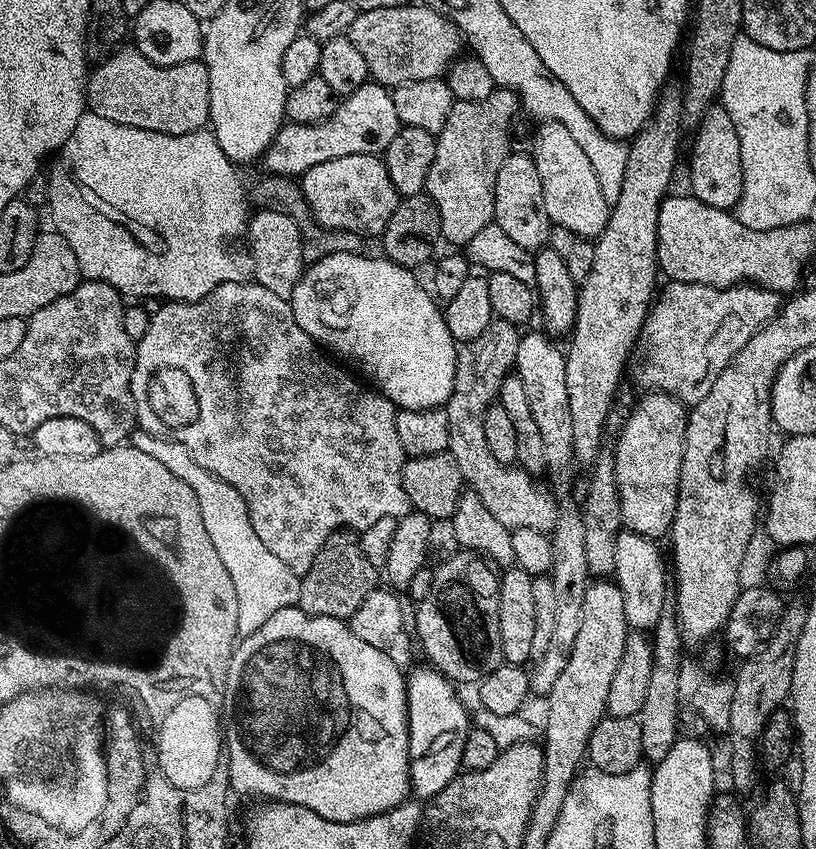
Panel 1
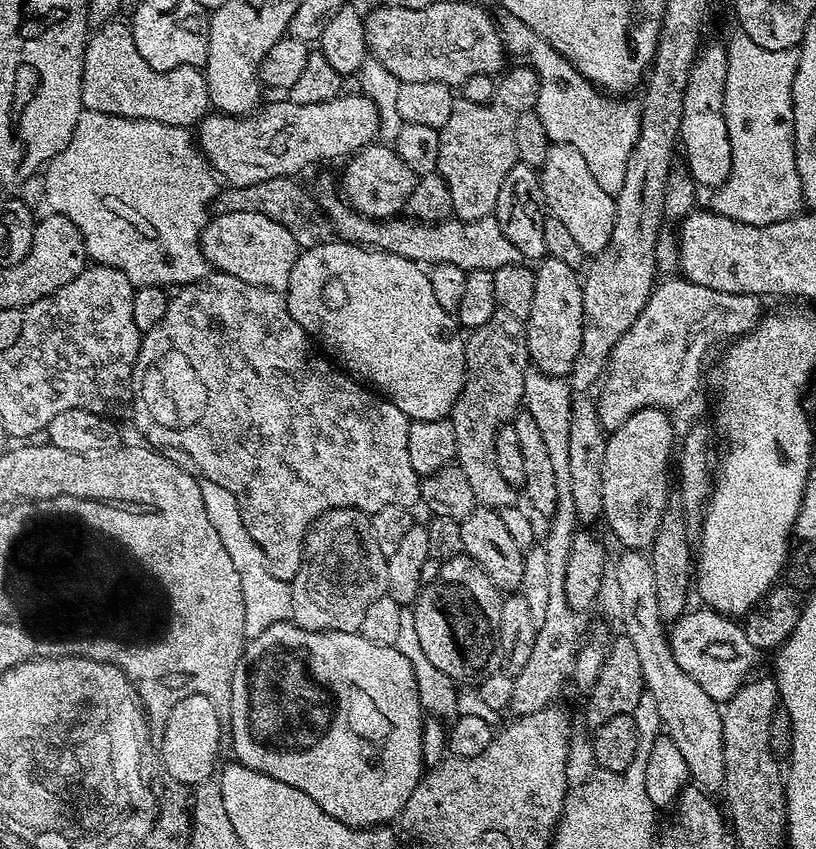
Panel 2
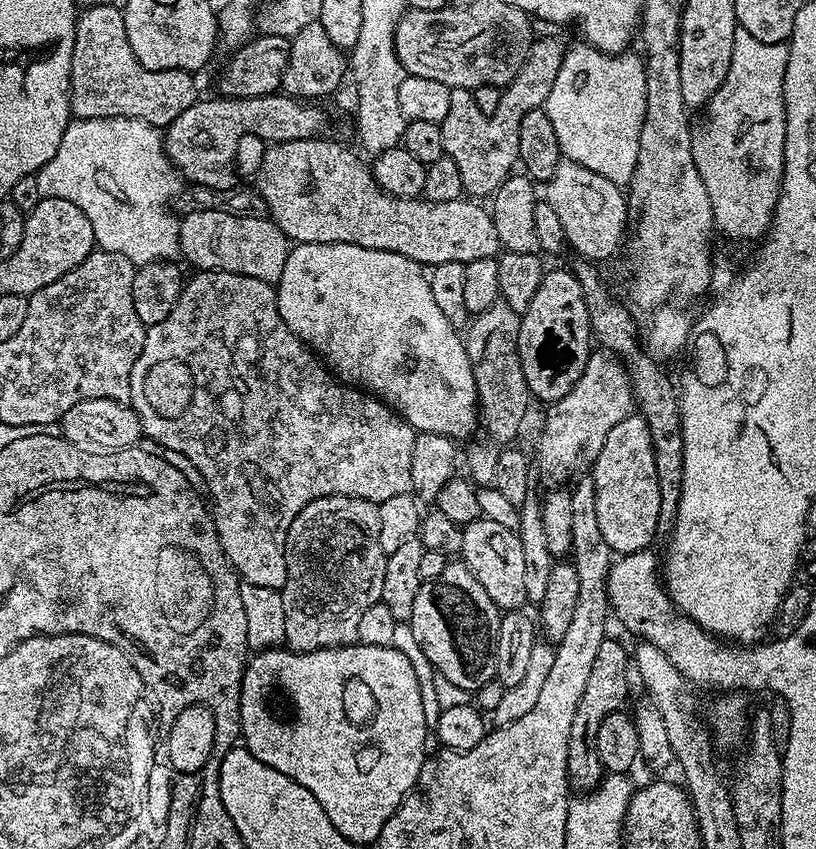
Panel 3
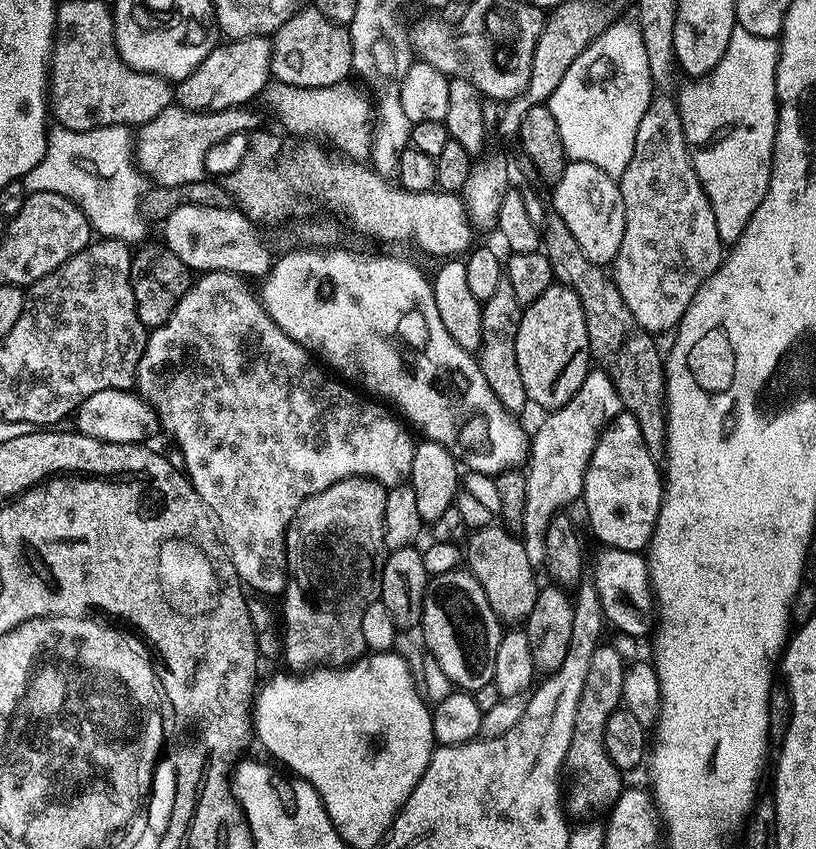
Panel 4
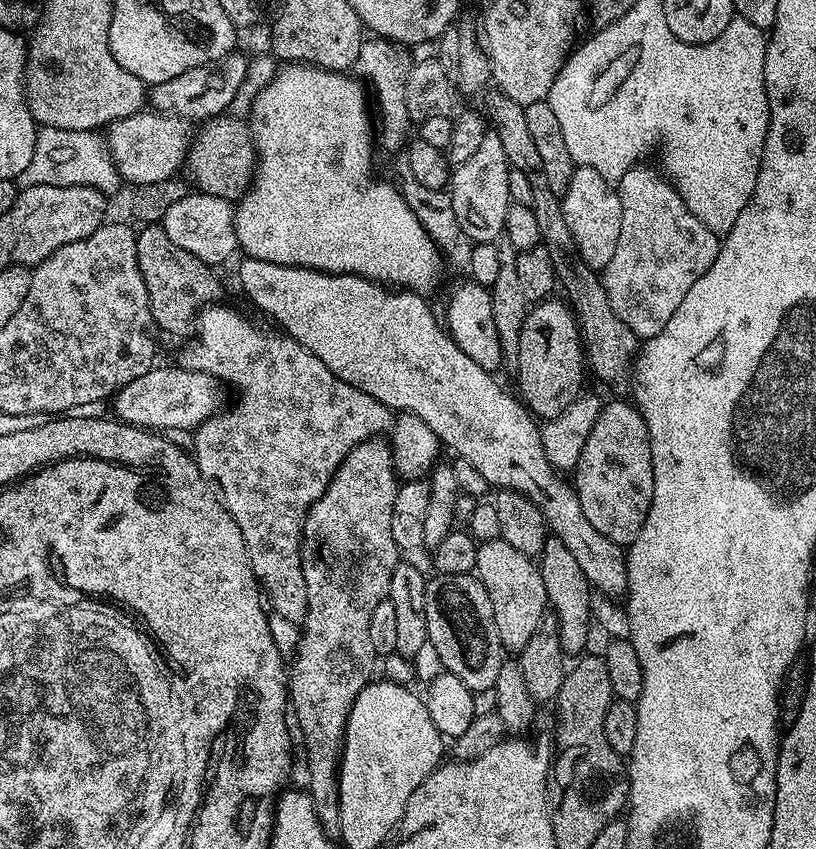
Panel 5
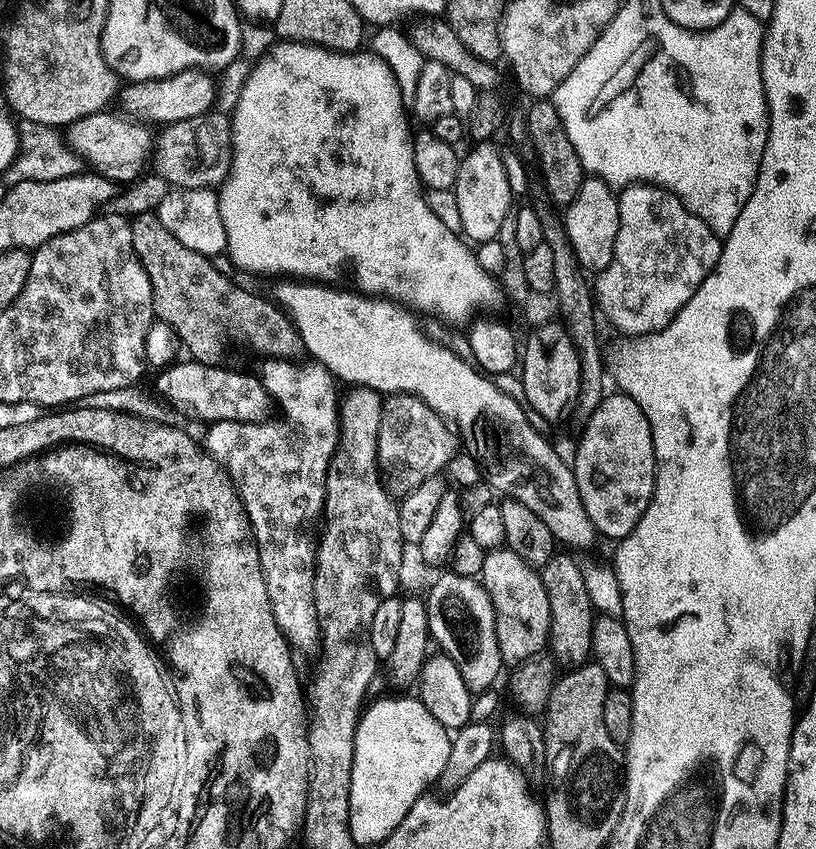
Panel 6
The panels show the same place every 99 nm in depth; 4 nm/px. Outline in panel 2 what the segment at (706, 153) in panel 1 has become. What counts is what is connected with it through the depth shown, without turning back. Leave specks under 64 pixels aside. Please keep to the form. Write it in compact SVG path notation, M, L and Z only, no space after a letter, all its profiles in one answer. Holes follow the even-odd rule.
M705 43L701 47L700 51L696 53L696 61L692 64L692 69L690 70L690 78L686 82L686 94L682 98L682 126L680 127L680 134L678 137L679 143L682 145L682 154L684 150L684 160L688 165L686 165L686 171L689 176L692 177L693 181L701 189L708 188L707 190L715 190L720 187L720 185L726 182L726 178L730 174L732 169L732 151L730 150L730 134L726 130L726 114L724 113L724 95L726 94L726 74L728 73L728 49L723 43L721 44L708 44Z

